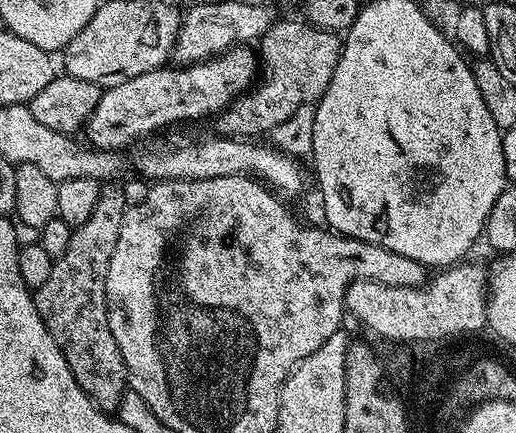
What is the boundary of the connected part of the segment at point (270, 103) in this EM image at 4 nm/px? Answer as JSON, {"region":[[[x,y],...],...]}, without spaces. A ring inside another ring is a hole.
{"region":[[[306,20],[272,22],[257,42],[257,54],[261,59],[261,77],[257,85],[214,119],[214,133],[240,140],[255,140],[260,137],[258,134],[270,135],[271,130],[277,128],[277,124],[285,124],[297,108],[318,103],[325,88],[329,88],[329,80],[333,80],[340,49],[338,33],[312,26]]]}

